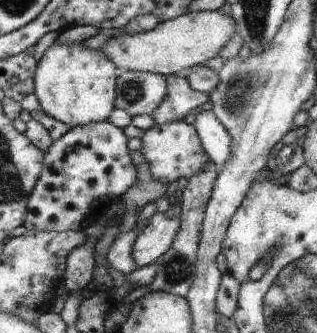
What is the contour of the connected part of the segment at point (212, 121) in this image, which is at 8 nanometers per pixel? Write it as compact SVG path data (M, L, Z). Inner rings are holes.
M198 110L193 118L192 128L208 160L221 167L225 165L231 157L230 137L211 110Z

